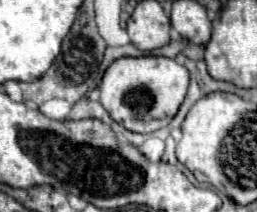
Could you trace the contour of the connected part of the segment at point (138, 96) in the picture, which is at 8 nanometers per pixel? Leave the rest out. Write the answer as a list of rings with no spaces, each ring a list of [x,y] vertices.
[[[138,56],[138,58],[118,58],[114,60],[98,86],[100,104],[106,112],[130,132],[150,134],[172,122],[184,96],[188,92],[190,72],[186,66],[178,64],[166,56]]]

